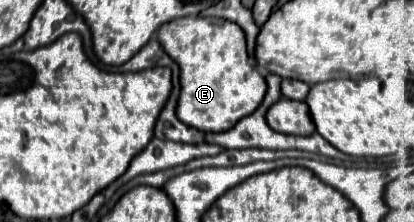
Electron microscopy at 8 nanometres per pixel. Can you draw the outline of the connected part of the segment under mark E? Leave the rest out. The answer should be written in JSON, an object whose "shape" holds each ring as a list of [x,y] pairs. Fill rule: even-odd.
{"shape":[[[176,18],[160,26],[158,42],[180,66],[182,88],[176,116],[186,126],[202,132],[224,132],[260,106],[266,90],[264,76],[250,62],[238,24],[220,18]]]}

